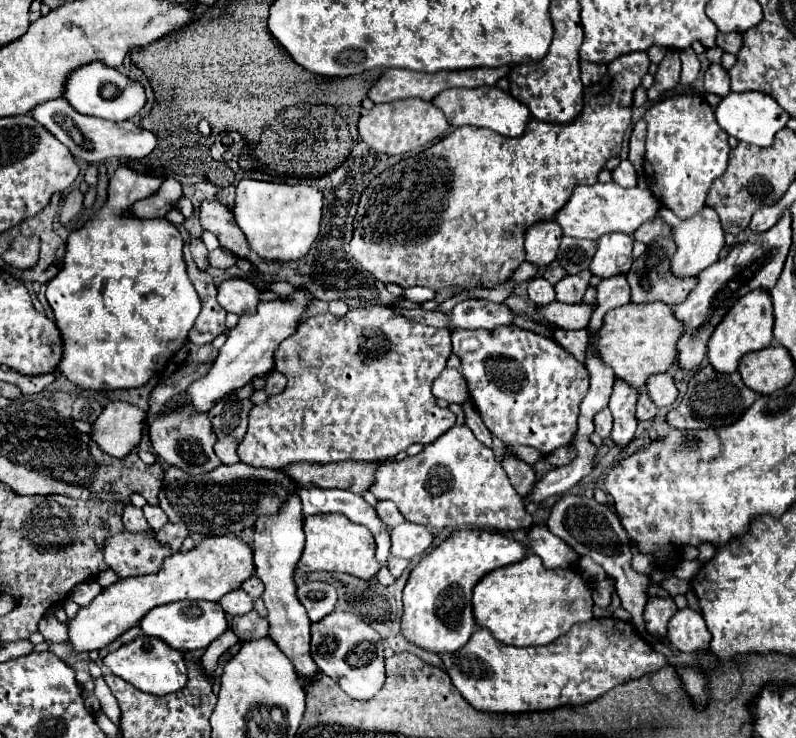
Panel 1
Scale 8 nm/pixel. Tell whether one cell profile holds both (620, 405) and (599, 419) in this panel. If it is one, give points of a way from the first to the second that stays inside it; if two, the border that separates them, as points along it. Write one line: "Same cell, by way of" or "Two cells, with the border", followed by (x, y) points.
Two cells, with the border (608, 407), (611, 410), (612, 416), (614, 417), (613, 429), (611, 429), (611, 436), (609, 437), (609, 439)

